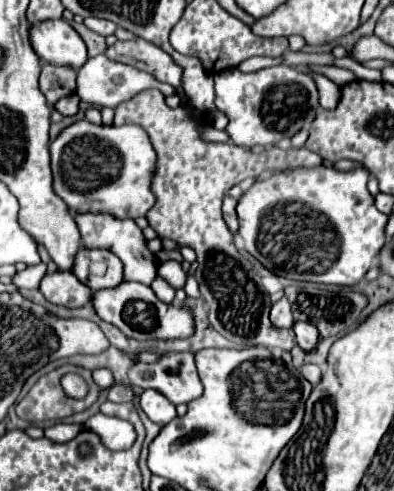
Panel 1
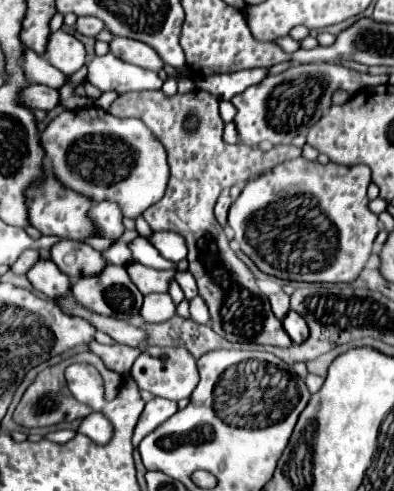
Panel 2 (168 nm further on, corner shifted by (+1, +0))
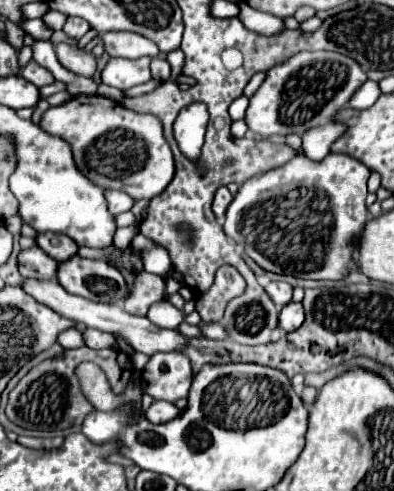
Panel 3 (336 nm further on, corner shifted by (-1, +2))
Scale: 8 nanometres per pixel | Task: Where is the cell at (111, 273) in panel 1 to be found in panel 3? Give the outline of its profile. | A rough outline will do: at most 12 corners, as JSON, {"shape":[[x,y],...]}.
{"shape":[[37,233],[35,241],[55,261],[77,253],[61,233]]}

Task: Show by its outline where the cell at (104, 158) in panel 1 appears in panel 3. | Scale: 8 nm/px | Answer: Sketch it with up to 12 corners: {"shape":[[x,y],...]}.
{"shape":[[77,95],[39,125],[79,171],[135,201],[163,193],[175,161],[161,119]]}

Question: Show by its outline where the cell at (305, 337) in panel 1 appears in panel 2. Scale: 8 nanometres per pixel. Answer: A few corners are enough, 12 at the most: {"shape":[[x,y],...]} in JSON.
{"shape":[[295,311],[283,319],[293,343],[303,343],[309,335],[305,319]]}

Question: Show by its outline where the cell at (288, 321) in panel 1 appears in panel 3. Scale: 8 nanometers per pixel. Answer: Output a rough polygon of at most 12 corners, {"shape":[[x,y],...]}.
{"shape":[[271,281],[265,287],[277,307],[291,301],[293,287],[285,281]]}

